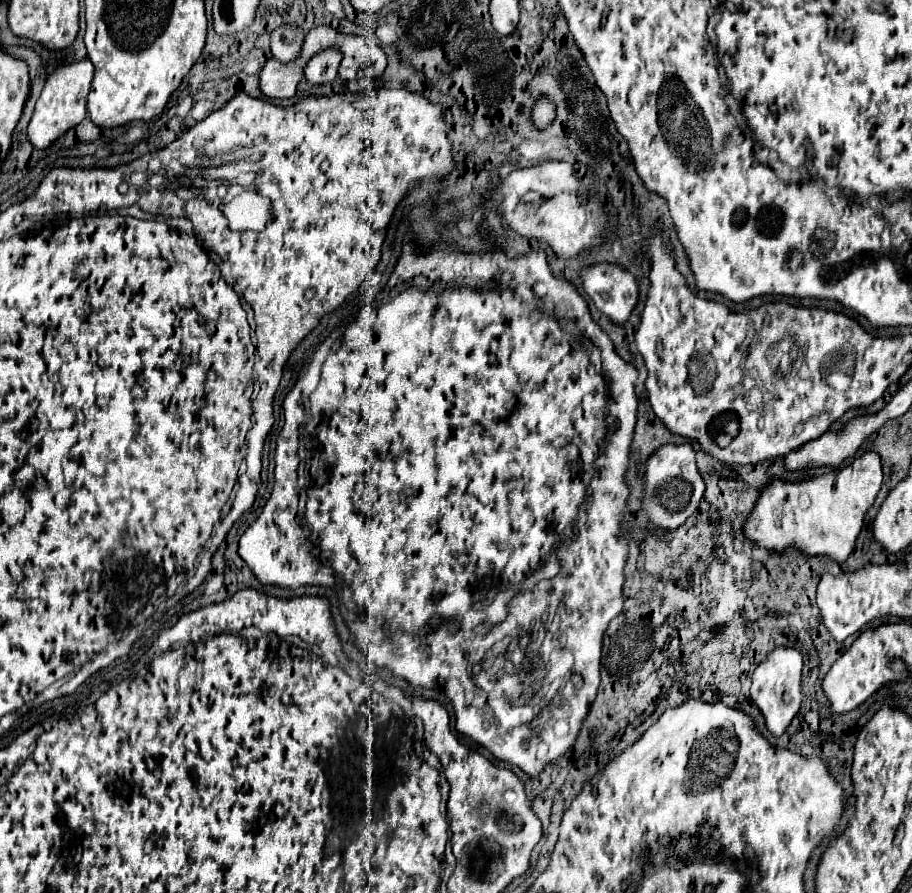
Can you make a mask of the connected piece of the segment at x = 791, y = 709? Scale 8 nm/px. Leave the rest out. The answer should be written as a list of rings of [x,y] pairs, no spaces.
[[[776,647],[768,659],[764,659],[752,673],[752,687],[750,695],[756,707],[762,711],[766,727],[772,735],[780,737],[786,727],[790,725],[792,717],[800,711],[802,693],[800,693],[800,673],[802,673],[802,653],[792,647]]]

